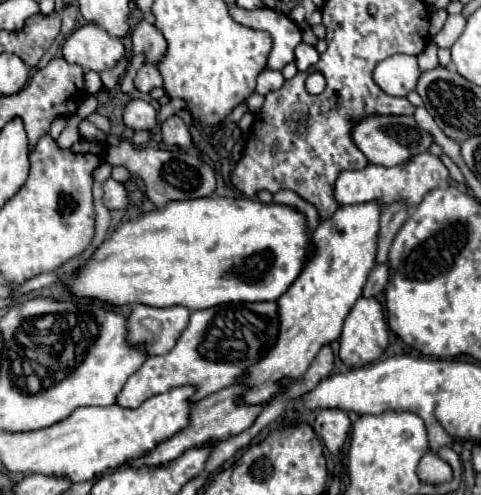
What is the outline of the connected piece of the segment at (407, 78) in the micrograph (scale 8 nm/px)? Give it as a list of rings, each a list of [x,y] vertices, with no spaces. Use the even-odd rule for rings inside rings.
[[[392,55],[376,65],[374,81],[384,93],[406,97],[416,89],[420,73],[422,71],[418,69],[418,61],[414,55]]]

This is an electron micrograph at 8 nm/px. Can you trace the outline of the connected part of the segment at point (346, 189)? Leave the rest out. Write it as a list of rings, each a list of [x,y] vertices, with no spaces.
[[[420,153],[418,157],[410,157],[410,161],[396,167],[380,167],[368,163],[362,171],[342,171],[336,179],[334,197],[340,205],[366,201],[380,201],[382,205],[390,205],[392,201],[404,201],[408,205],[418,205],[428,191],[446,185],[448,179],[448,169],[438,157],[434,157],[432,153]]]

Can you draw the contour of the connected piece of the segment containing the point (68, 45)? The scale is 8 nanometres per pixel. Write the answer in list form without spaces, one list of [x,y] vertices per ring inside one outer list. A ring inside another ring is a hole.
[[[88,23],[66,39],[62,53],[66,61],[100,73],[112,69],[126,55],[126,49],[118,37],[112,37],[106,29]]]

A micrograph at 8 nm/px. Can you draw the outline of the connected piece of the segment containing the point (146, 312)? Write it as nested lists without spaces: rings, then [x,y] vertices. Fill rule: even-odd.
[[[138,303],[138,305],[134,305],[134,311],[128,319],[130,321],[128,323],[130,343],[134,343],[134,341],[136,341],[136,345],[144,343],[148,347],[148,355],[164,355],[174,347],[180,333],[186,329],[188,317],[190,317],[190,309],[186,309],[186,307],[158,309],[158,307],[148,307],[148,305]],[[144,317],[156,321],[154,329],[142,327]]]

